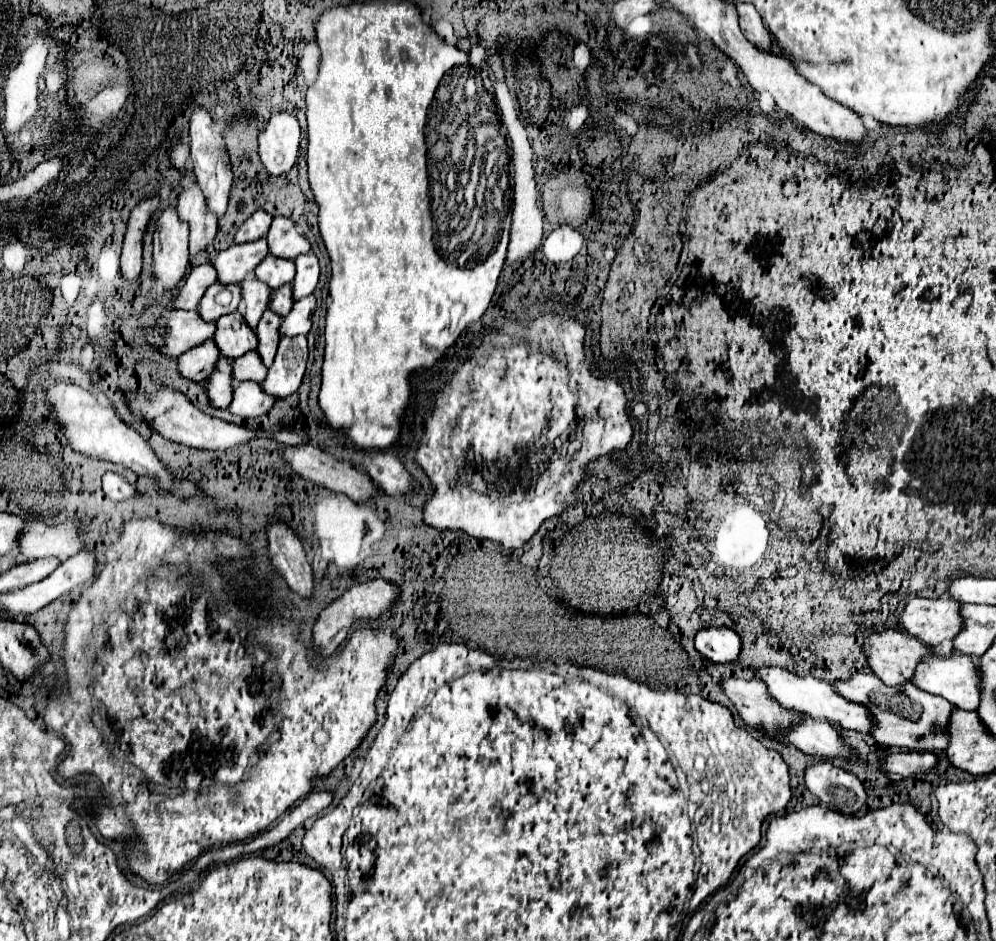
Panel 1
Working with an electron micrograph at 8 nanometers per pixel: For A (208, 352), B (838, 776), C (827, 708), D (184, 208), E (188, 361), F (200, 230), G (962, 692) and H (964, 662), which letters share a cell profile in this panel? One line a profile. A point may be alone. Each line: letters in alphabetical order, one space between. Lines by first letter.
A E
B
C
D F
G H

